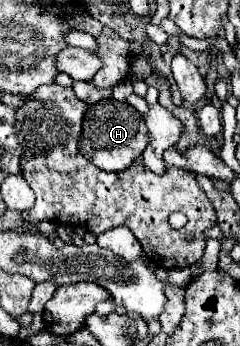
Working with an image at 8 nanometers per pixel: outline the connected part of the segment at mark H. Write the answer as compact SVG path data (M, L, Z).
M74 82L74 92L86 104L82 134L78 140L82 156L106 172L126 170L148 144L148 128L144 124L144 116L130 104L114 100L112 88L94 88L88 82Z

